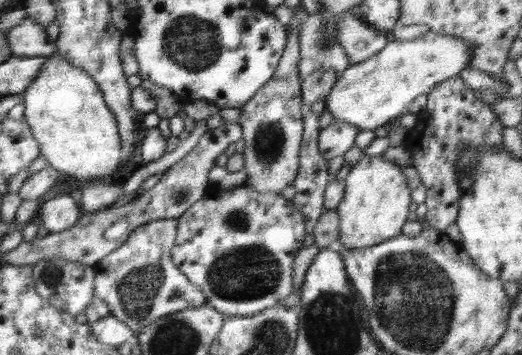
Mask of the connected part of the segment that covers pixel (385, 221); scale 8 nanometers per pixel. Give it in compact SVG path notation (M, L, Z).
M362 155L346 175L345 190L339 206L339 241L347 250L369 248L402 234L410 213L411 189L401 167L378 156Z

